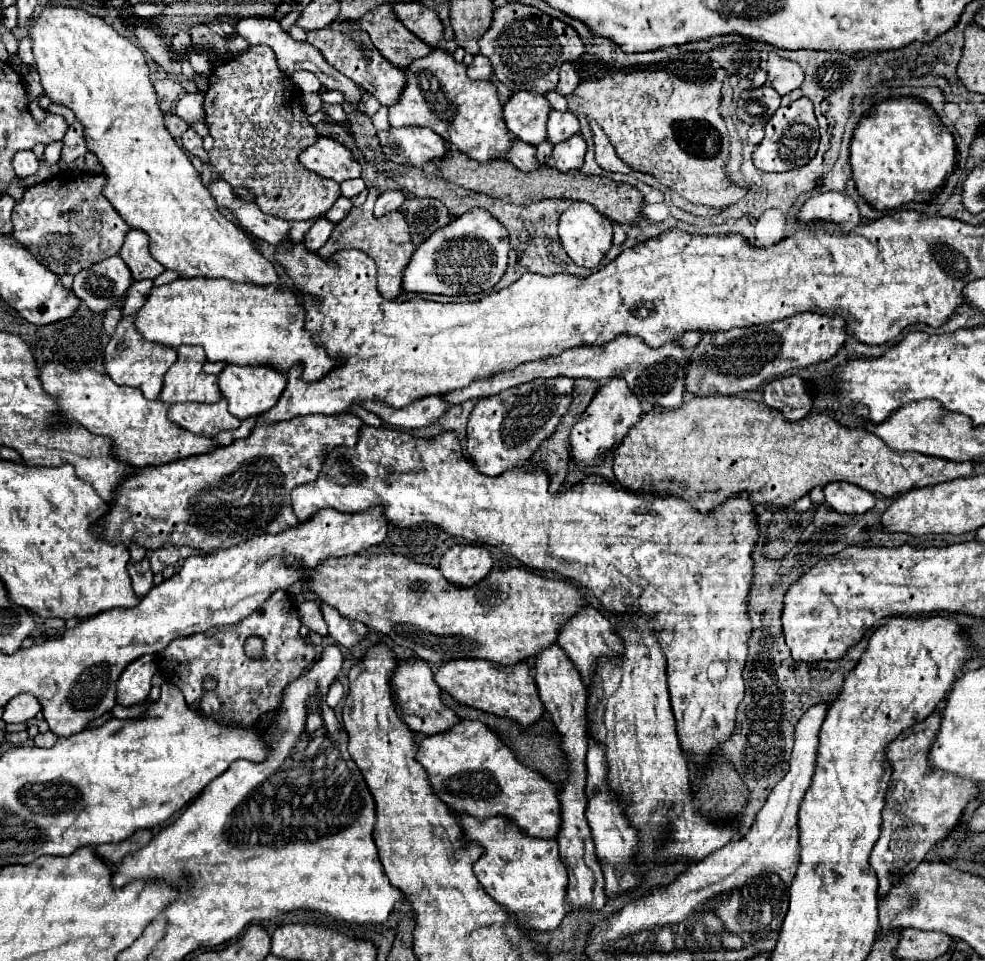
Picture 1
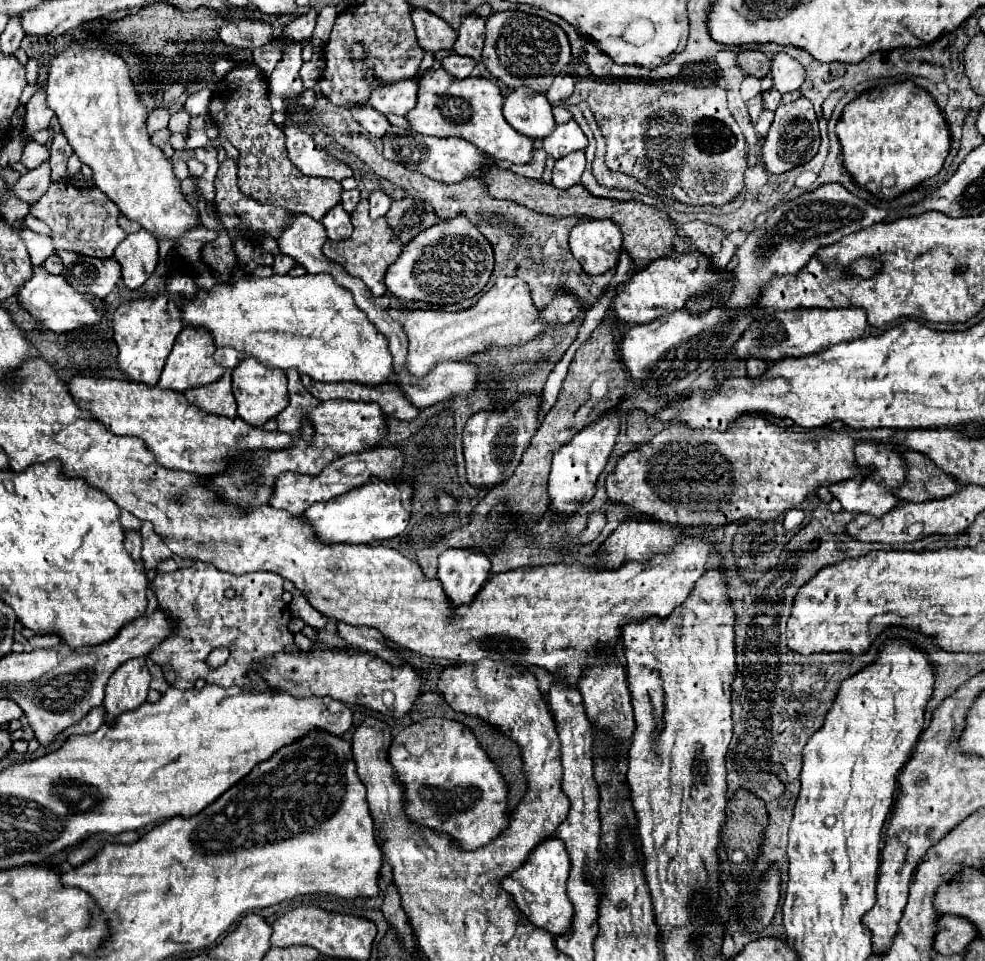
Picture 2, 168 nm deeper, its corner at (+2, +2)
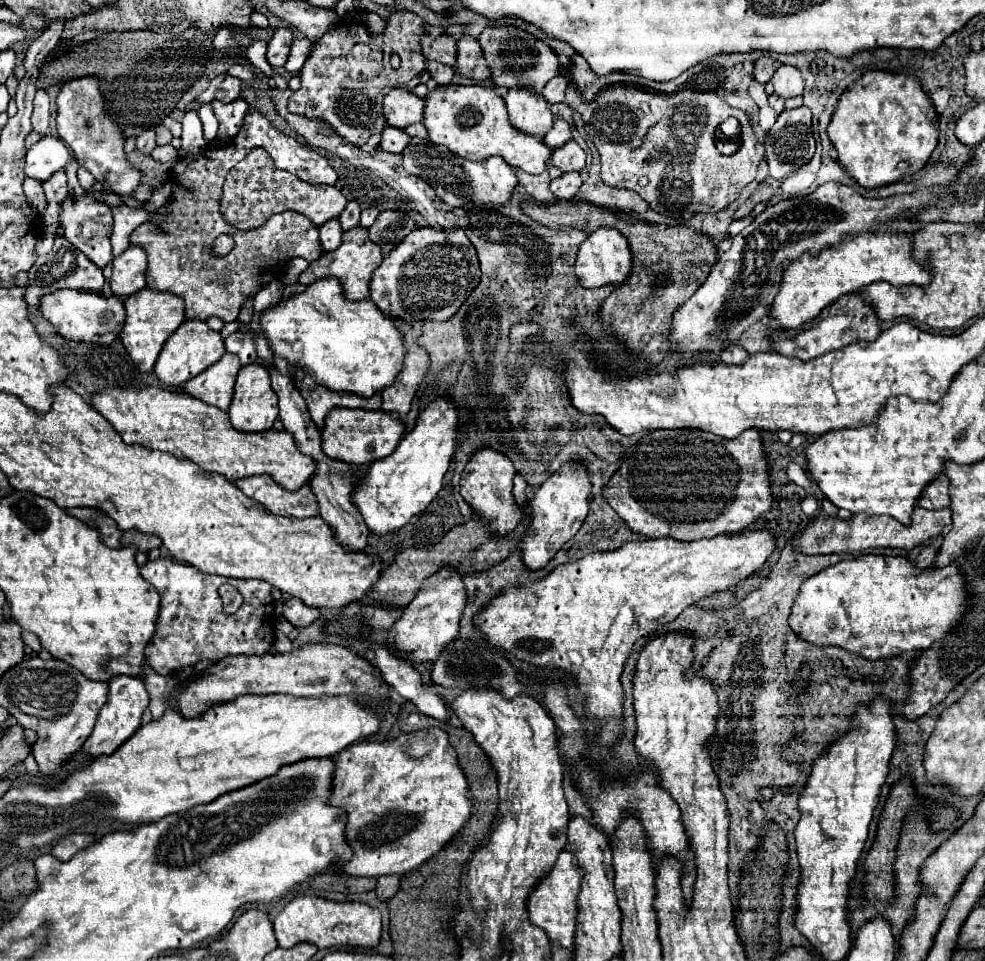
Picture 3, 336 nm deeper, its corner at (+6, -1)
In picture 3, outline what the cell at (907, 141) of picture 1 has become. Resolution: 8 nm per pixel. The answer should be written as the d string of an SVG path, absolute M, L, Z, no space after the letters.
M867 72L839 98L827 134L839 154L839 162L857 180L857 184L863 188L881 188L925 168L939 144L939 114L931 106L931 100L919 80L903 74Z

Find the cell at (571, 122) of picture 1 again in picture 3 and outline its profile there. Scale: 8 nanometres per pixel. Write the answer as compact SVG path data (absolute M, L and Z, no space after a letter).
M569 140L563 146L559 146L559 148L553 150L551 162L561 172L571 172L571 170L581 172L583 166L585 166L585 152L583 152L583 148L575 140Z

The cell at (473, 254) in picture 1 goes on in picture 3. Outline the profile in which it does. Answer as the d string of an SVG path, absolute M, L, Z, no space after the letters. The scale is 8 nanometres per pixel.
M463 228L413 230L375 270L371 278L371 300L391 316L415 320L447 320L459 310L471 290L479 284L481 266L477 250Z

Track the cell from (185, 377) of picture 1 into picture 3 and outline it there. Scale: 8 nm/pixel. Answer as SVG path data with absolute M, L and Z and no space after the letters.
M185 320L165 342L163 350L159 352L159 358L155 362L155 374L157 378L165 384L165 386L183 386L185 382L189 382L191 378L199 376L201 372L205 372L209 366L213 366L215 362L221 360L221 356L225 354L225 346L223 346L223 338L219 332L211 330L205 322L201 320Z

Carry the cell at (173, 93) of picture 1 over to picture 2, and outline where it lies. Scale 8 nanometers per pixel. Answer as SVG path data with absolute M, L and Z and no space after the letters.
M157 109L157 111L149 113L149 117L147 117L147 131L149 131L149 135L159 131L159 129L165 129L167 121L169 121L169 111L167 109Z

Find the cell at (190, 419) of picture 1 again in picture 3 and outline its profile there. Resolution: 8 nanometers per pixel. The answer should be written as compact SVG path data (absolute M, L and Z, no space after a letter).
M225 354L217 366L209 366L205 374L189 380L183 388L189 396L203 400L205 404L217 406L221 410L229 410L233 400L233 384L237 378L241 364L233 358L233 354Z

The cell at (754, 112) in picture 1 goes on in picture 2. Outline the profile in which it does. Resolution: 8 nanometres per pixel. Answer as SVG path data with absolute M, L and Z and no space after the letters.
M771 87L769 91L763 93L763 107L765 107L765 109L775 111L775 109L779 107L779 103L781 103L781 93L779 93L775 87Z

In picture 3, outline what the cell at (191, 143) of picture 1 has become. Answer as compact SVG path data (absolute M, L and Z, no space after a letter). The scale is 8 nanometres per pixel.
M165 144L165 146L157 146L157 148L151 152L151 156L153 156L155 160L173 160L173 158L177 156L177 150L175 150L171 144Z

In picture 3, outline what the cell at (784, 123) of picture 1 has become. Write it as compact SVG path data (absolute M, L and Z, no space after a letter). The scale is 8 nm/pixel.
M807 106L783 110L765 138L765 158L769 164L769 176L775 180L783 180L785 176L805 166L813 158L813 154L815 154L815 138L811 128L811 110Z

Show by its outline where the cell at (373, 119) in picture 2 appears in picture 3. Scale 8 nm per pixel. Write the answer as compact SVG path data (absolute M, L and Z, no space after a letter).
M385 126L381 132L381 148L387 152L401 154L401 150L409 144L409 136L403 130L397 130L393 126Z

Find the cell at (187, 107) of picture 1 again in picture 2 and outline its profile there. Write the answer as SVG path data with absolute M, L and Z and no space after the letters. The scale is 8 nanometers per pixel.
M181 111L181 113L173 113L171 119L169 119L167 129L169 129L171 133L185 133L185 131L189 129L189 115L187 115L185 111Z

